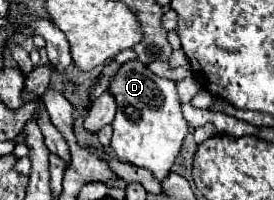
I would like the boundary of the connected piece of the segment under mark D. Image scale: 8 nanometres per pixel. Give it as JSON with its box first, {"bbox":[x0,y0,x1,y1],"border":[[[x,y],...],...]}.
{"bbox":[109,60,187,180],"border":[[[127,60],[113,76],[109,94],[117,102],[117,116],[113,120],[111,148],[117,158],[139,168],[147,168],[155,178],[163,180],[187,136],[187,122],[181,116],[177,86],[173,80],[155,76],[143,62]]]}

